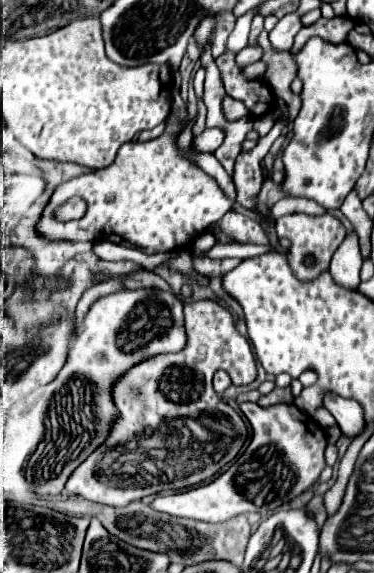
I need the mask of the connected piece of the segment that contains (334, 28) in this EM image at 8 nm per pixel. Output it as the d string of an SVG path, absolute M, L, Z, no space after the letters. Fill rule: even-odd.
M335 16L335 18L319 18L315 24L311 26L303 26L299 30L299 34L295 36L295 44L291 52L297 52L297 48L301 48L301 44L305 44L305 40L309 36L321 36L329 42L345 42L347 34L355 28L355 22L347 16Z

